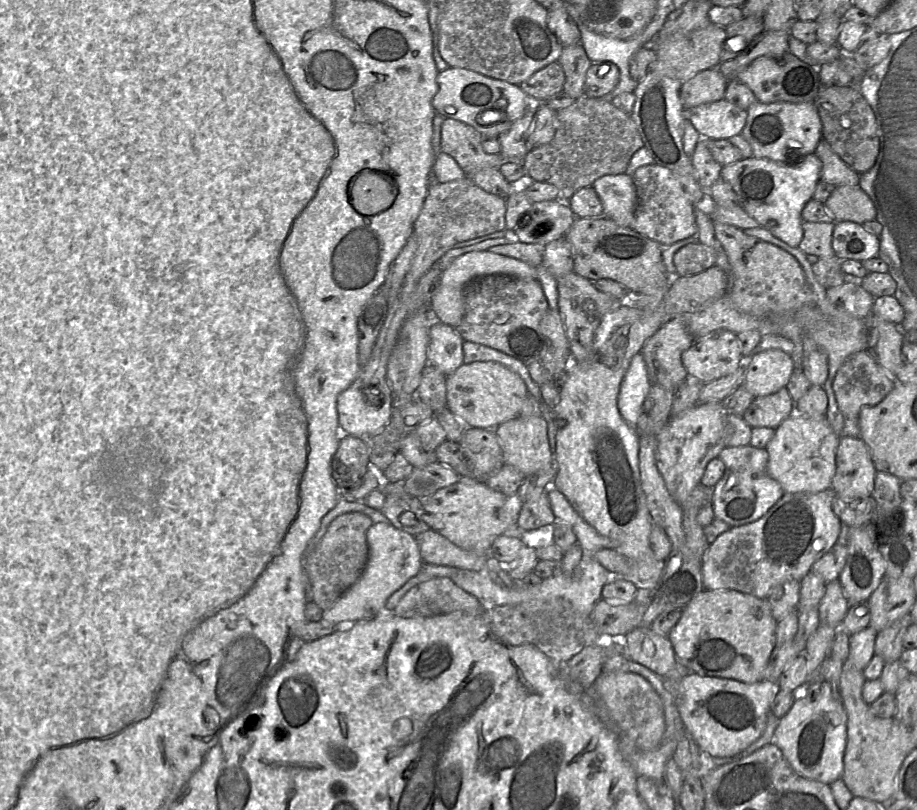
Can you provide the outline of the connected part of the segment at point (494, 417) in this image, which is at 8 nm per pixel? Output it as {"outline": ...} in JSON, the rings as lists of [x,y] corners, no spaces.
{"outline":[[[473,362],[461,365],[446,376],[447,409],[465,425],[493,430],[520,416],[529,393],[524,381],[512,370],[496,362]]]}

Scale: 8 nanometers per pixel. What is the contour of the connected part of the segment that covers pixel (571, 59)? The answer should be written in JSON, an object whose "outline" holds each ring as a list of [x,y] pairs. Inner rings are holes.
{"outline":[[[579,43],[563,48],[559,63],[565,76],[562,95],[578,99],[583,95],[586,73],[591,61]]]}

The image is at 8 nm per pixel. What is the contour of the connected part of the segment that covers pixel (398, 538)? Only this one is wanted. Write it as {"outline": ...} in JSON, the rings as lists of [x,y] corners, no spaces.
{"outline":[[[373,523],[367,531],[368,561],[358,580],[327,610],[322,621],[335,626],[347,626],[371,620],[387,612],[388,598],[409,579],[416,576],[423,559],[414,536],[396,528],[391,523]]]}

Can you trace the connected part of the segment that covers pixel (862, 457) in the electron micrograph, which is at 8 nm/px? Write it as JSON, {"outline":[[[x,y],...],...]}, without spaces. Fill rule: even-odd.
{"outline":[[[840,437],[831,485],[836,496],[870,497],[875,487],[876,472],[871,453],[859,437]]]}

